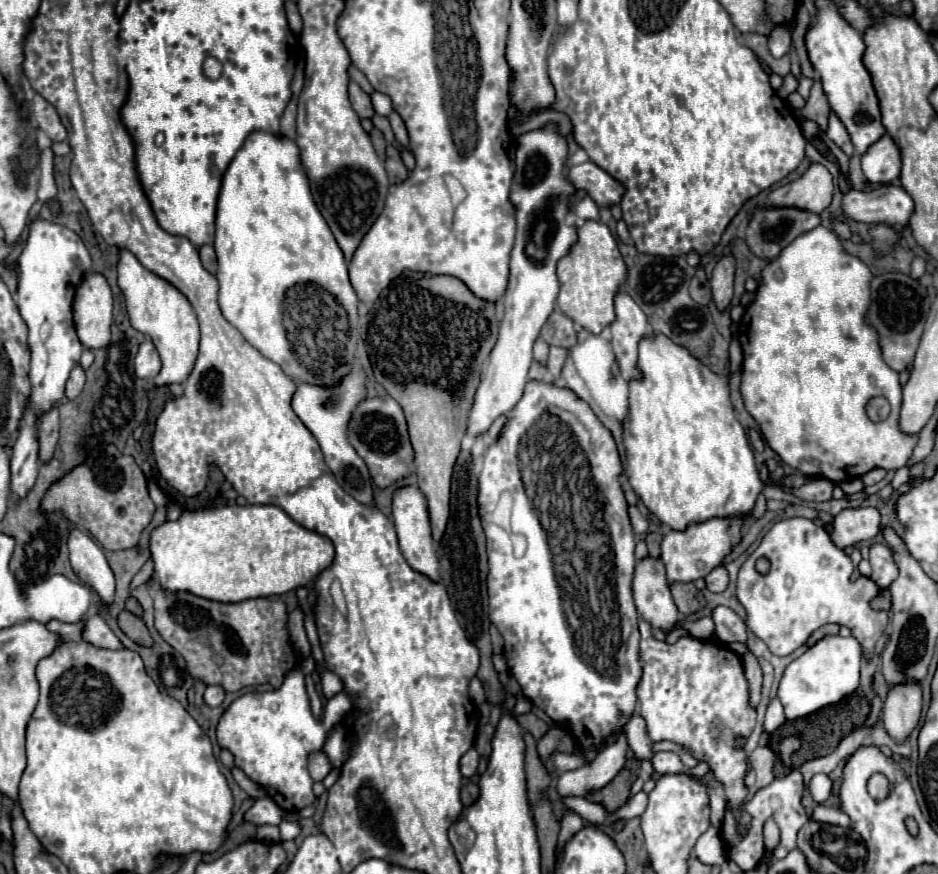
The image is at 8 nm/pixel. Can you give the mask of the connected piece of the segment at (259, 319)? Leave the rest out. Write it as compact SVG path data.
M265 131L247 137L245 147L237 151L223 173L213 247L217 253L219 307L225 319L237 327L253 347L281 365L283 371L297 381L331 385L339 383L339 379L353 369L359 299L349 283L343 253L315 207L299 147L293 139Z

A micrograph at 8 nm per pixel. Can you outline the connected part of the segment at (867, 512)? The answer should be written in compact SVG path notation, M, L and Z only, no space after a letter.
M875 507L845 509L833 521L831 541L839 549L845 549L847 545L873 539L877 535L877 527L879 527L879 515Z

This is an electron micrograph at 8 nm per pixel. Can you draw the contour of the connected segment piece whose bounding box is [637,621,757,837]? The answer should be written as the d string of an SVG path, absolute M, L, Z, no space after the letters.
M641 621L641 659L643 659L643 677L637 687L639 697L639 709L641 717L647 723L647 733L653 741L673 741L687 749L697 761L705 761L711 767L713 777L723 785L725 801L731 807L739 829L737 835L745 835L751 827L751 817L743 811L747 787L743 783L745 773L749 769L747 753L745 749L737 747L739 737L749 737L755 727L755 707L749 705L749 683L745 679L743 661L735 651L729 651L729 647L721 641L713 639L695 639L691 635L679 637L675 643L657 641L651 633L651 623Z

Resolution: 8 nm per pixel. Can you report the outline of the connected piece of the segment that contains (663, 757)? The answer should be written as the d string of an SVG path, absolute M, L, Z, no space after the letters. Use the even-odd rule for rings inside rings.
M659 751L653 755L653 767L659 775L667 775L667 773L681 773L685 767L679 759L677 753L673 751Z

